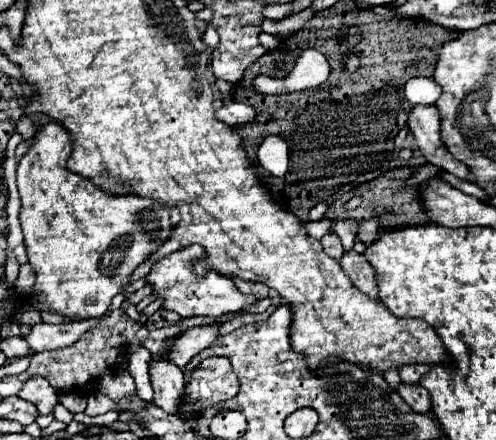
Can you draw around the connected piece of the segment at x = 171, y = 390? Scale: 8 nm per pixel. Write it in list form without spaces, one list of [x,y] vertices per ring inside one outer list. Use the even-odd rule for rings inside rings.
[[[152,361],[150,363],[150,379],[154,389],[152,403],[164,409],[166,413],[178,413],[184,401],[186,377],[180,367],[172,361]]]

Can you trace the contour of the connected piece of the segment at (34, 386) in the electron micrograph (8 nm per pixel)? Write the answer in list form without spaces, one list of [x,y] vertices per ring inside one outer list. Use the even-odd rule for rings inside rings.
[[[44,377],[28,379],[24,389],[18,393],[18,397],[34,403],[40,415],[50,415],[58,405],[58,393],[48,385]]]

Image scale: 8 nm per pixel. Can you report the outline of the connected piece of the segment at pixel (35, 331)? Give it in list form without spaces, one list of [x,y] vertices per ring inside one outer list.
[[[72,321],[72,323],[38,323],[30,329],[30,333],[24,337],[30,345],[30,351],[52,351],[72,345],[80,339],[82,333],[92,329],[92,321]]]

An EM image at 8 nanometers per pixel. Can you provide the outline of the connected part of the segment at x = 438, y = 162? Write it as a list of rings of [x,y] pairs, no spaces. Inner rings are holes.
[[[416,105],[408,117],[408,127],[430,165],[436,165],[438,169],[444,169],[460,179],[468,179],[470,169],[452,157],[452,153],[448,153],[446,145],[442,143],[440,113],[434,105]]]

